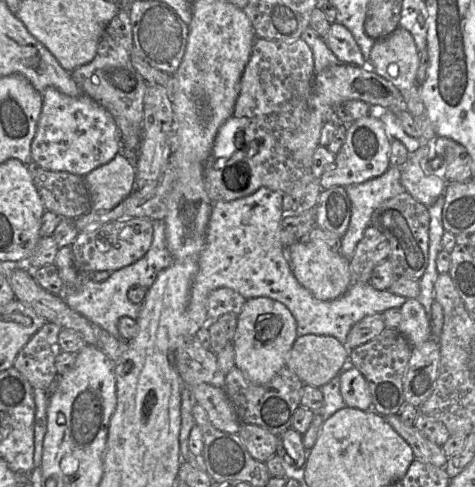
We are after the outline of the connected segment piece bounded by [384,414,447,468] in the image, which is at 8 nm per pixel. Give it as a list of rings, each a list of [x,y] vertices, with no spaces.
[[[399,414],[384,416],[392,428],[409,444],[414,459],[432,464],[436,467],[444,467],[447,464],[447,457],[442,447],[431,442],[423,436],[414,426],[407,426],[403,423]]]

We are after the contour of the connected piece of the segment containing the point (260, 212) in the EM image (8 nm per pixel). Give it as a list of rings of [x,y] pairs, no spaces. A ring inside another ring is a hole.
[[[261,187],[246,197],[213,203],[198,272],[190,291],[189,337],[193,338],[202,326],[207,326],[210,321],[208,296],[213,290],[223,287],[234,290],[246,300],[269,297],[285,305],[296,320],[297,337],[307,334],[333,336],[342,344],[345,344],[352,326],[364,317],[400,308],[406,302],[405,297],[389,290],[377,290],[369,282],[351,284],[344,295],[334,300],[316,299],[293,275],[285,247],[281,244],[282,199],[281,192]]]

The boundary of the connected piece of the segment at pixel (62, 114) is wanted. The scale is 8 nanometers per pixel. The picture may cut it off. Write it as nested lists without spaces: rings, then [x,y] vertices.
[[[54,87],[42,93],[42,109],[31,143],[32,160],[50,171],[66,171],[84,177],[121,152],[121,137],[113,116],[86,94],[70,97]]]

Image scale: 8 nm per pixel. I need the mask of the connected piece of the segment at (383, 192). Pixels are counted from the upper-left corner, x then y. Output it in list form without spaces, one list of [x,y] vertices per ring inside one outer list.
[[[389,166],[380,176],[345,187],[351,202],[351,219],[339,253],[349,261],[370,225],[373,212],[386,200],[405,191],[401,184],[402,167]]]

